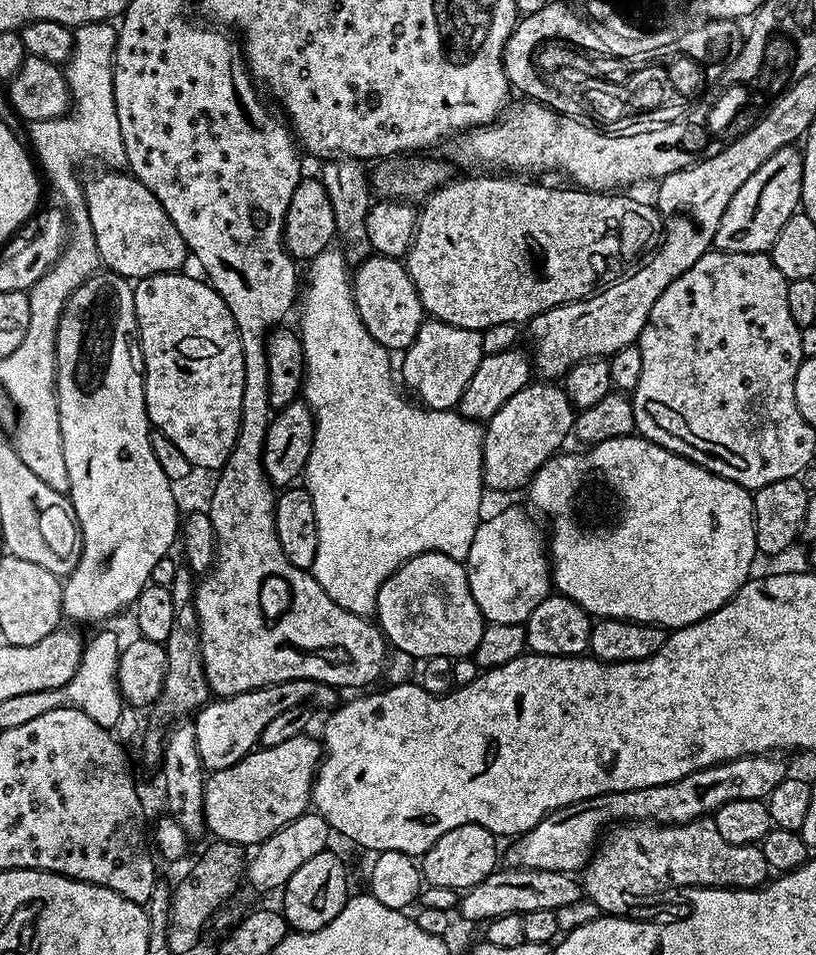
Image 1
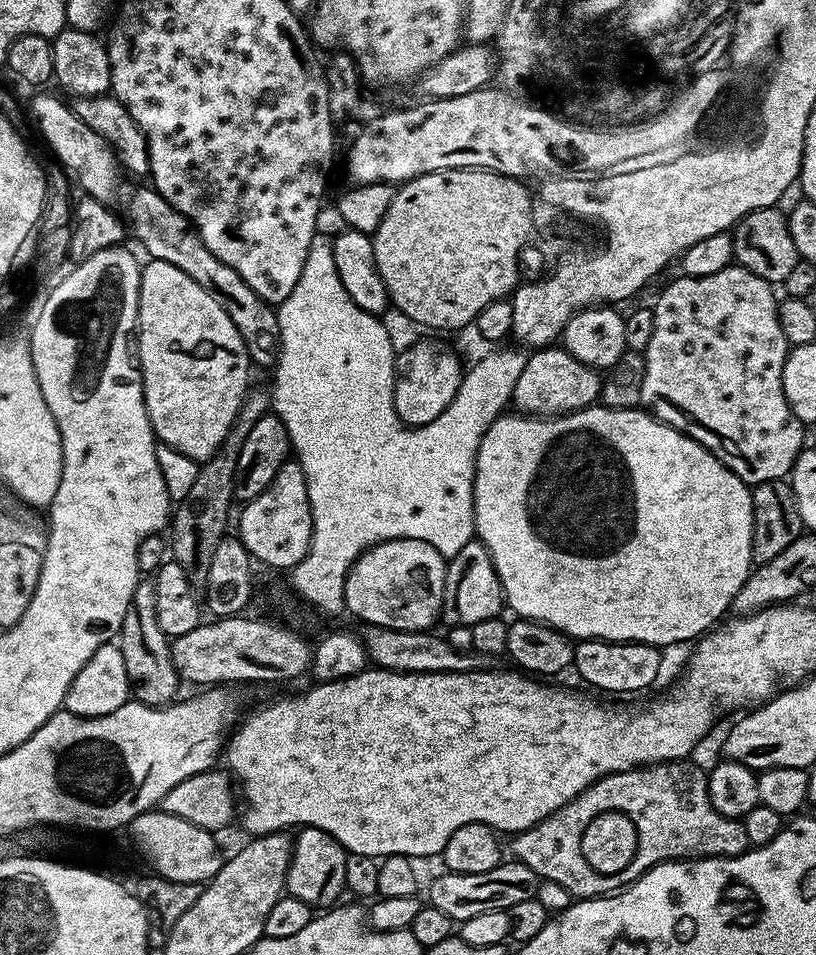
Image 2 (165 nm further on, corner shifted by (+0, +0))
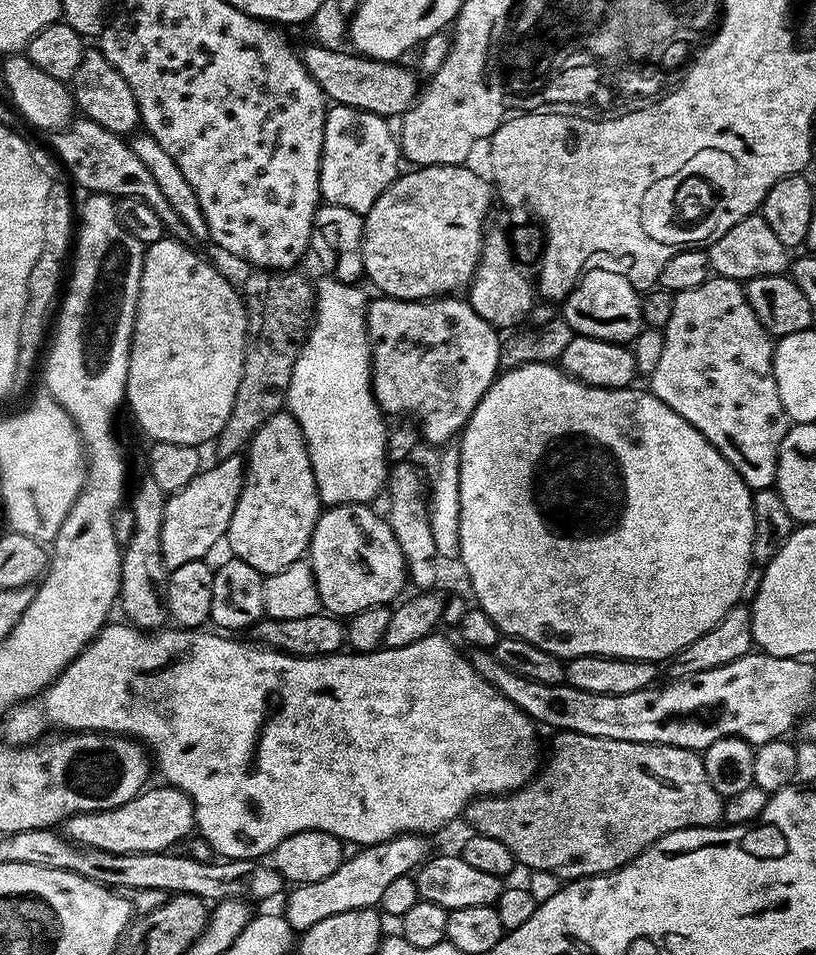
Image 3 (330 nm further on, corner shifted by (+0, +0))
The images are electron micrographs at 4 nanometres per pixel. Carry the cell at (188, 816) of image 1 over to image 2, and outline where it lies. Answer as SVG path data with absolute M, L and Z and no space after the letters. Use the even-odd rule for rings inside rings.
M148 578L141 579L137 584L130 609L130 620L131 623L136 623L136 628L140 631L140 644L121 643L119 649L126 662L126 674L135 699L141 700L143 704L167 706L173 703L175 696L172 695L176 692L178 675L172 664L170 637L158 624L158 610L154 608L154 588L155 583Z

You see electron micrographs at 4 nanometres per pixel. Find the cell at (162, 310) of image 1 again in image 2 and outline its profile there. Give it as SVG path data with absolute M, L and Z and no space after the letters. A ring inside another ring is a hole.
M149 259L147 263L140 269L140 305L136 315L138 325L138 367L141 376L144 377L146 410L152 423L152 431L159 443L174 446L174 450L194 458L197 462L203 462L210 459L222 446L227 432L236 420L238 410L244 405L244 397L249 391L248 368L250 369L250 361L248 351L242 342L242 334L238 334L238 326L234 326L230 314L226 314L226 310L222 310L222 306L218 302L218 298L214 298L214 294L202 290L202 286L198 286L198 282L194 282L194 278L190 278L190 274L186 274L178 266L170 266L170 262Z

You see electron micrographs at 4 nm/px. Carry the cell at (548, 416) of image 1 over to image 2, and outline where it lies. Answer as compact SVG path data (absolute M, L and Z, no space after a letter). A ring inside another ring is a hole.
M549 346L533 351L526 362L526 370L522 370L518 378L518 386L514 386L512 404L521 413L530 416L562 416L566 412L576 412L579 408L591 408L600 400L602 376L599 371L574 358L563 346Z

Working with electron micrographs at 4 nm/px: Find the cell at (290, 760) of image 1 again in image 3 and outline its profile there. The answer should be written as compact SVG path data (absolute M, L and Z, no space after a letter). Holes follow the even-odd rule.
M171 786L152 787L145 787L144 791L130 798L130 802L109 812L79 812L77 816L64 821L63 834L76 844L116 854L167 852L175 849L176 843L184 839L187 841L196 828L196 811L192 799L182 790Z

